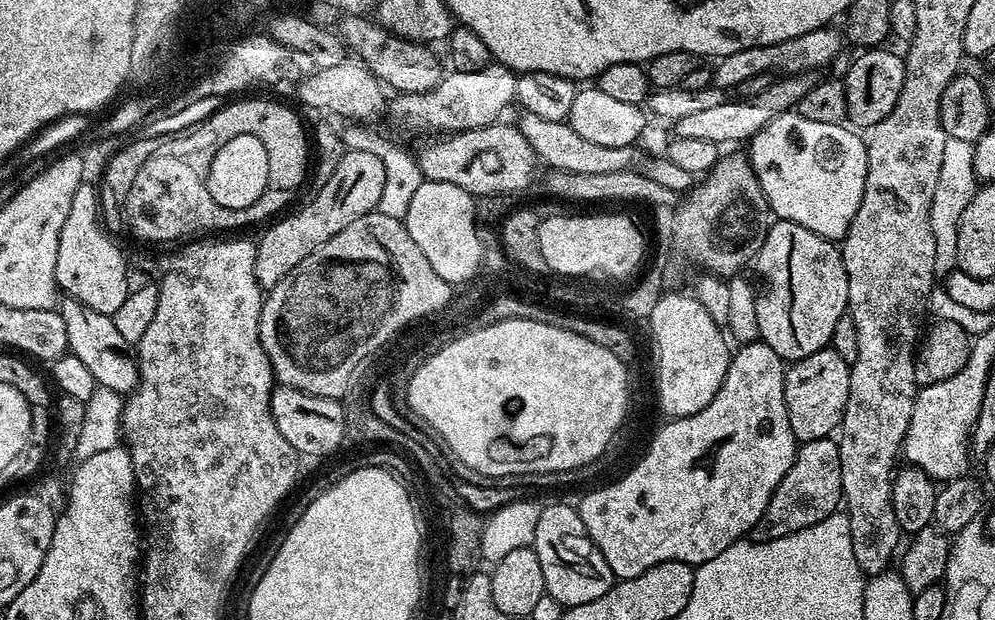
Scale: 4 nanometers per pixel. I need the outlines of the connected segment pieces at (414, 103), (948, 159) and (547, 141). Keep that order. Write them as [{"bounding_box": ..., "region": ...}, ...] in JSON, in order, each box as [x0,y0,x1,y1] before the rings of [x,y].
[{"bounding_box":[386,63,517,136],"region":[[[492,63],[482,70],[473,72],[449,71],[439,86],[432,92],[406,92],[395,97],[396,101],[389,103],[386,108],[387,115],[392,115],[392,120],[404,132],[417,132],[424,136],[427,132],[432,134],[451,134],[465,132],[466,130],[478,130],[487,124],[495,124],[501,119],[500,116],[508,107],[513,107],[516,99],[517,73],[504,64]]]},{"bounding_box":[930,138,978,277],"region":[[[948,138],[946,150],[942,153],[942,171],[938,174],[938,187],[934,189],[934,202],[930,206],[930,230],[934,230],[934,266],[937,277],[947,277],[956,268],[958,254],[958,222],[962,222],[962,210],[966,210],[970,198],[974,198],[978,187],[978,177],[974,170],[974,145],[961,142],[959,138]]]},{"bounding_box":[518,111,642,174],"region":[[[526,111],[519,113],[520,121],[518,127],[522,138],[530,142],[530,146],[535,150],[541,165],[549,164],[547,167],[554,172],[573,172],[574,174],[618,174],[619,171],[629,171],[635,169],[641,163],[642,157],[636,153],[636,144],[630,146],[597,146],[587,138],[581,138],[566,122],[546,122],[546,118],[538,118],[538,114],[530,114]]]}]

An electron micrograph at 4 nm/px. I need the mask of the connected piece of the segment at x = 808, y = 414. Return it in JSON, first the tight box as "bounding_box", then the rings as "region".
{"bounding_box":[784,346,851,441],"region":[[[830,346],[810,354],[810,358],[787,365],[784,374],[786,414],[797,441],[826,440],[839,429],[846,410],[846,398],[850,394],[851,373],[849,364]]]}

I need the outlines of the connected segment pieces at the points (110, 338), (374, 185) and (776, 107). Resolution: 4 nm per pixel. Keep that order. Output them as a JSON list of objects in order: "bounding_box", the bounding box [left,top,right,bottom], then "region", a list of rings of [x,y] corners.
[{"bounding_box":[58,296,140,394],"region":[[[64,296],[59,301],[58,311],[63,325],[66,326],[68,352],[89,368],[90,374],[94,374],[97,385],[121,394],[135,392],[137,384],[140,383],[140,368],[136,364],[133,349],[126,339],[122,338],[113,317],[98,310],[90,310],[90,306],[78,302],[72,296]]]},{"bounding_box":[256,151,386,290],"region":[[[345,151],[342,162],[338,162],[338,170],[315,190],[316,197],[305,208],[289,211],[263,229],[264,237],[256,244],[256,277],[261,288],[271,290],[298,266],[298,262],[318,250],[318,246],[330,242],[334,234],[346,230],[350,222],[358,222],[358,218],[377,211],[382,190],[386,190],[386,166],[382,166],[382,158],[374,154]]]},{"bounding_box":[675,72,820,146],"region":[[[801,72],[792,76],[783,75],[773,80],[776,81],[768,86],[763,85],[758,94],[748,99],[738,98],[734,102],[725,100],[721,106],[713,106],[711,109],[705,109],[675,121],[675,137],[705,139],[721,146],[727,146],[730,142],[745,143],[756,136],[774,118],[795,109],[797,102],[819,83],[820,78],[816,72]]]}]

